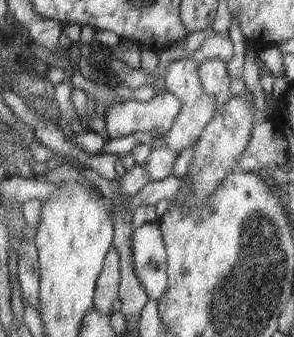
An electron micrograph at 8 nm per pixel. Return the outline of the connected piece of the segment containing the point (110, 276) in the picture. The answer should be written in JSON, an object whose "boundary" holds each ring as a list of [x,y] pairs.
{"boundary":[[[113,248],[108,254],[106,267],[100,275],[95,292],[95,306],[100,312],[114,312],[120,301],[121,280],[121,257],[118,251]]]}

